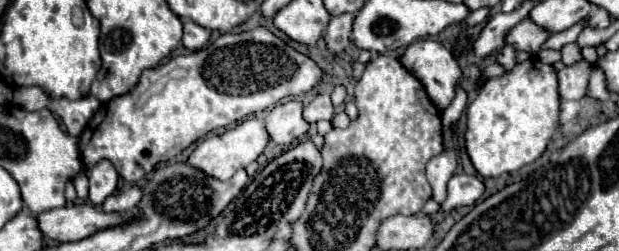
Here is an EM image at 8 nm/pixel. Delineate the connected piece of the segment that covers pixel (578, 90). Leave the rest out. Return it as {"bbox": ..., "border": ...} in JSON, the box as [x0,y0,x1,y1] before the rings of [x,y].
{"bbox":[558,61,592,99],"border":[[[578,61],[574,65],[564,67],[558,73],[558,89],[562,99],[582,99],[588,89],[588,79],[590,79],[592,65],[588,61]]]}

